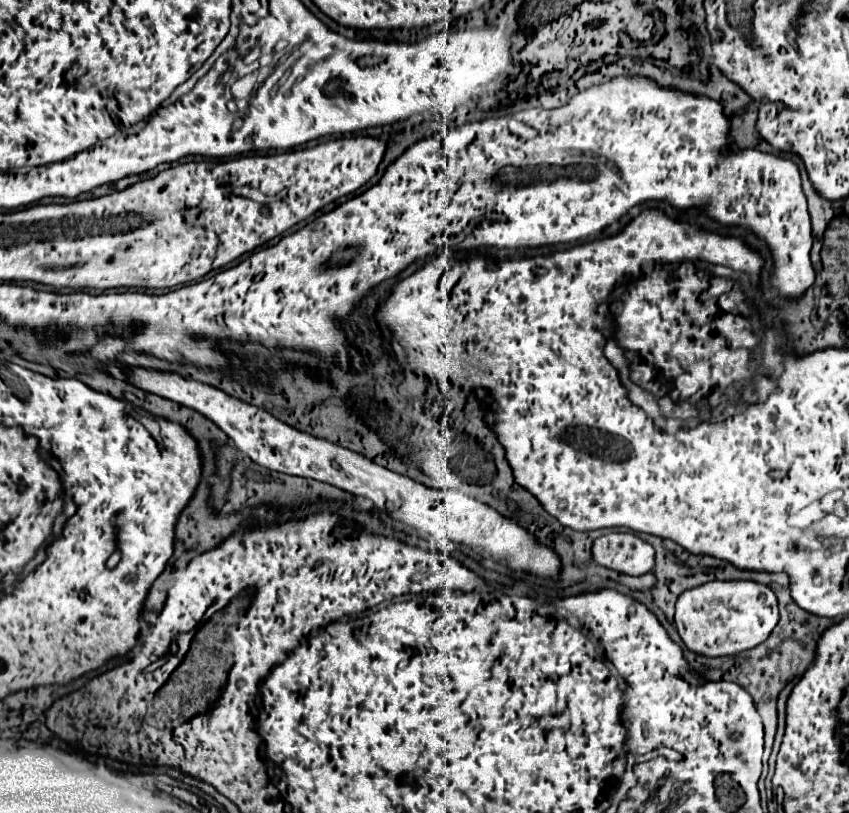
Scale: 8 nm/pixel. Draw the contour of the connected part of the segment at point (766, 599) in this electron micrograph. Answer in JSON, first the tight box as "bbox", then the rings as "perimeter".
{"bbox":[675,580,779,656],"perimeter":[[[733,580],[733,582],[707,582],[701,588],[685,590],[675,606],[675,626],[685,642],[685,646],[697,654],[703,656],[733,656],[743,650],[751,650],[753,646],[761,644],[765,636],[771,634],[771,630],[779,622],[779,610],[777,610],[777,598],[771,588],[751,582],[751,580]]]}

